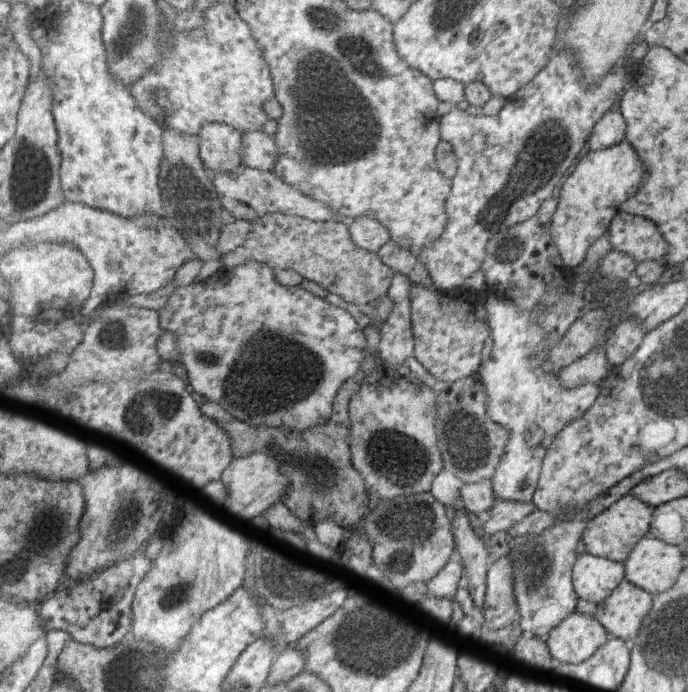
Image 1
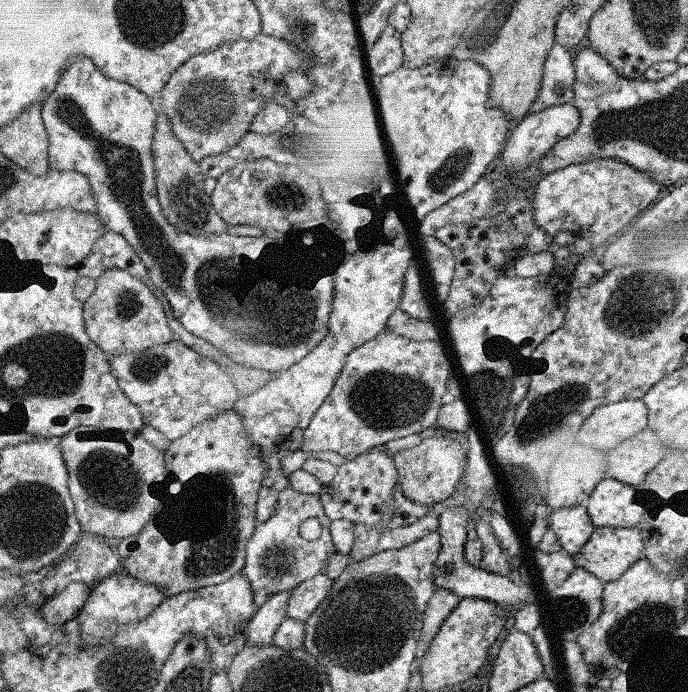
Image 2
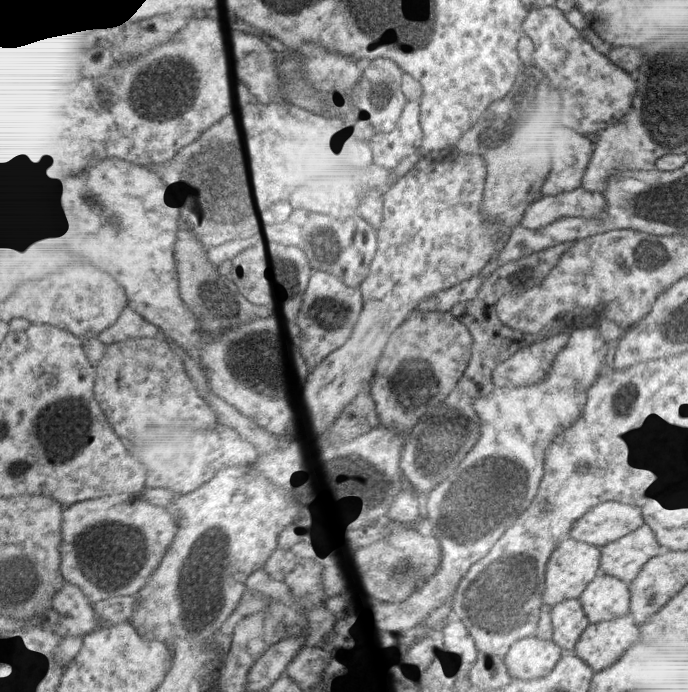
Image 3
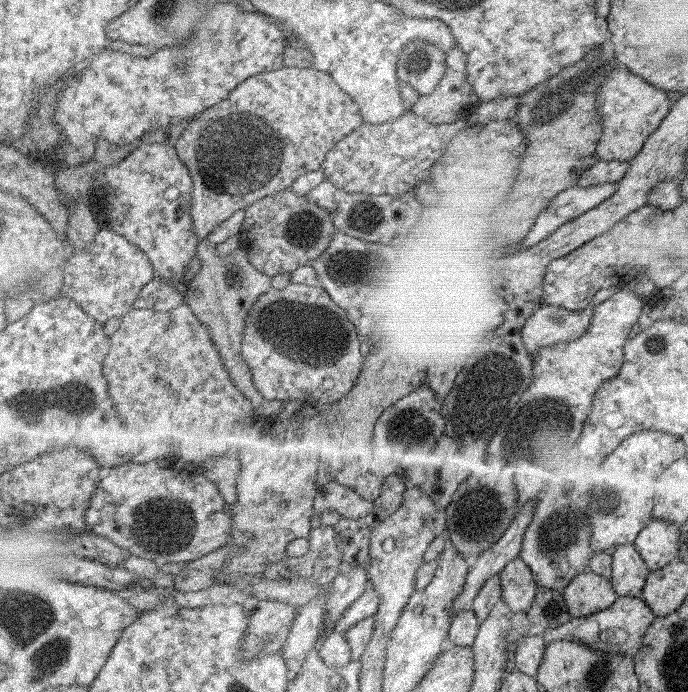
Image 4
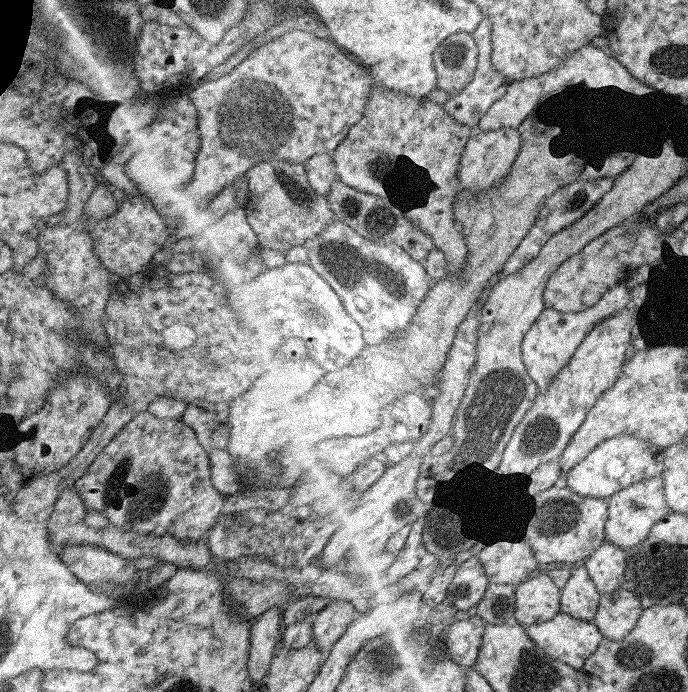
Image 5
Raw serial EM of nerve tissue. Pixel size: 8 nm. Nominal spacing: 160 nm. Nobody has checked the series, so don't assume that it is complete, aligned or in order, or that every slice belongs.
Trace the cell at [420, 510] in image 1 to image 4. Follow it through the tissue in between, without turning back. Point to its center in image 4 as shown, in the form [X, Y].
[484, 509]

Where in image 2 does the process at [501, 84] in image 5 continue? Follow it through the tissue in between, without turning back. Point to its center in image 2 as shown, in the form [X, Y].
[384, 57]

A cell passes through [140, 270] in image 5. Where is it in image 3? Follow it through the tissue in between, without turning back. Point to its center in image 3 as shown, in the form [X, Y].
[85, 299]

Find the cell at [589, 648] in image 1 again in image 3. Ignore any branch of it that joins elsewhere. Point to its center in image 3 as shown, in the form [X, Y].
[532, 657]

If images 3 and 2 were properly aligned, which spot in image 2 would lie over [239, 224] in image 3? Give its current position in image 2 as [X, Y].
[219, 146]

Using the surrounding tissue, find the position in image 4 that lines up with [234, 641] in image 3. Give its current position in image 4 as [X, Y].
[281, 614]

